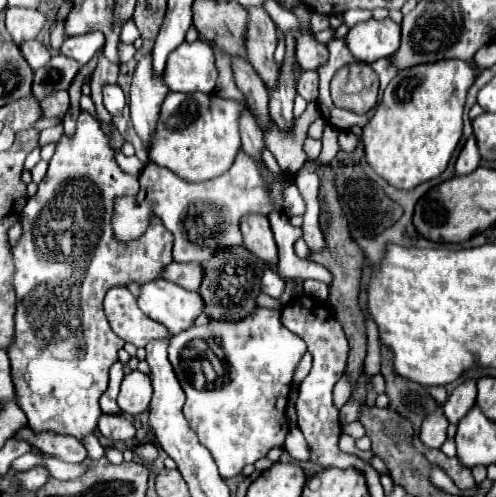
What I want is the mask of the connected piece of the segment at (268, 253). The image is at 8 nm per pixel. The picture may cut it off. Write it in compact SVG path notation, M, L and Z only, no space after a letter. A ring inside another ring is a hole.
M258 215L244 217L242 235L244 235L244 247L250 253L262 259L268 267L274 267L278 263L276 241L274 235L270 233L270 223L266 217L258 217Z

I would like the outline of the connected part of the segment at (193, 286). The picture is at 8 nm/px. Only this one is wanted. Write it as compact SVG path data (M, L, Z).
M172 263L162 271L162 277L188 289L188 291L198 291L202 277L204 277L204 267L200 263Z

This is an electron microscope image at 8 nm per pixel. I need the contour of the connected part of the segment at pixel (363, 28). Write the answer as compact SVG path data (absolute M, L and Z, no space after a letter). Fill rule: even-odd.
M390 17L384 21L370 19L354 25L344 41L358 61L374 63L396 53L400 47L400 25L396 25Z

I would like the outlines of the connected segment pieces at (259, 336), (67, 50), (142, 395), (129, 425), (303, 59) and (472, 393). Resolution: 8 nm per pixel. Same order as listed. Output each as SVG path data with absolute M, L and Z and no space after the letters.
M260 305L240 321L210 321L204 327L190 327L186 333L170 337L168 359L186 393L184 417L200 443L212 453L224 479L242 473L246 465L266 457L272 447L284 445L288 433L284 409L288 403L292 373L304 353L306 343L280 323L280 311Z
M94 31L94 33L88 33L88 35L64 39L60 53L76 59L82 65L86 65L102 45L104 45L104 35L100 31Z
M132 371L124 377L120 395L118 395L118 407L126 415L140 415L150 409L152 399L152 383L146 373Z
M102 413L98 419L98 429L102 435L116 439L116 441L128 441L136 435L136 427L130 419L124 415L106 415Z
M298 33L296 57L298 57L298 65L302 69L316 71L318 67L322 67L328 61L328 51L326 51L326 45L318 43L312 35Z
M468 381L468 383L458 385L454 389L454 393L448 397L446 405L442 407L448 423L458 425L458 421L462 417L466 417L468 409L474 407L474 401L476 401L476 383L474 381Z

